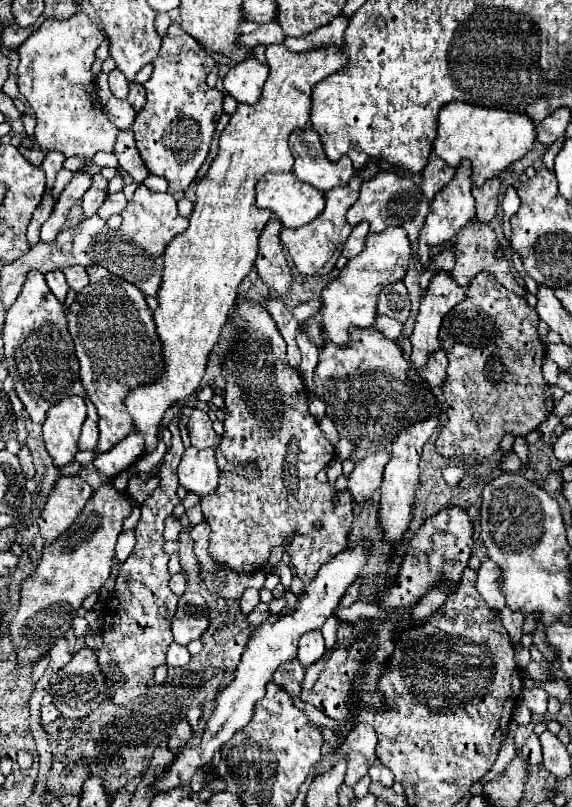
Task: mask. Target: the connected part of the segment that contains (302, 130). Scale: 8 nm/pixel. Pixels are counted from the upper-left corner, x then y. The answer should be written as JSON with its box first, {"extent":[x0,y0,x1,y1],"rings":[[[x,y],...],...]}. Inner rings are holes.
{"extent":[290,127,352,191],"rings":[[[298,127],[292,131],[290,151],[294,155],[294,175],[322,191],[332,187],[346,185],[352,177],[351,159],[344,155],[337,162],[332,162],[324,155],[320,135],[312,127]]]}

